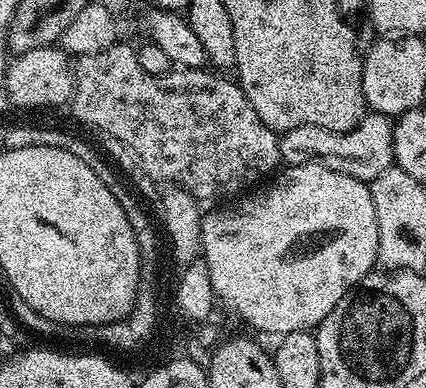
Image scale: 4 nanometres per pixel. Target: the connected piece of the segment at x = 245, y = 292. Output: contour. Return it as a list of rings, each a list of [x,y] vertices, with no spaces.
[[[289,165],[282,171],[284,173],[281,174],[282,172],[280,172],[274,178],[276,181],[264,193],[251,191],[230,203],[224,204],[227,205],[224,209],[215,209],[212,213],[210,211],[204,212],[201,235],[199,236],[201,260],[207,265],[209,279],[216,298],[222,304],[224,301],[245,324],[252,325],[253,328],[260,329],[263,333],[275,333],[274,335],[314,330],[326,319],[329,311],[333,311],[333,307],[337,307],[339,300],[352,292],[363,278],[376,268],[378,255],[378,243],[373,239],[370,232],[369,234],[355,233],[351,237],[351,229],[369,229],[371,231],[375,229],[377,223],[377,214],[374,210],[368,182],[358,181],[349,175],[341,175],[337,171],[329,171],[329,167],[321,167],[320,165]]]

